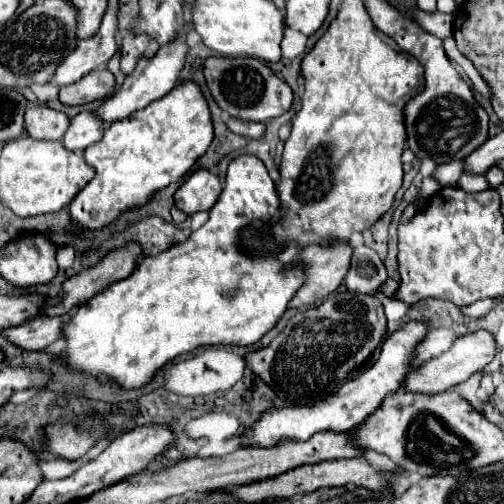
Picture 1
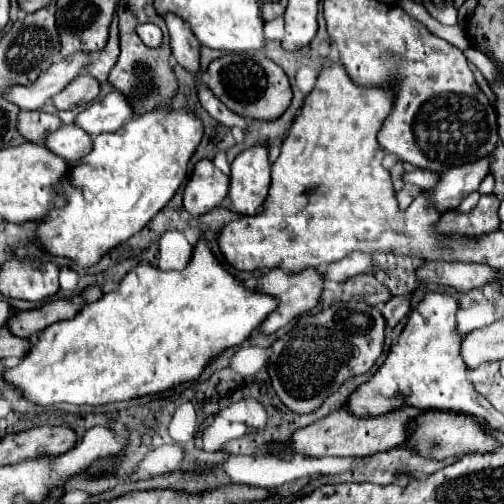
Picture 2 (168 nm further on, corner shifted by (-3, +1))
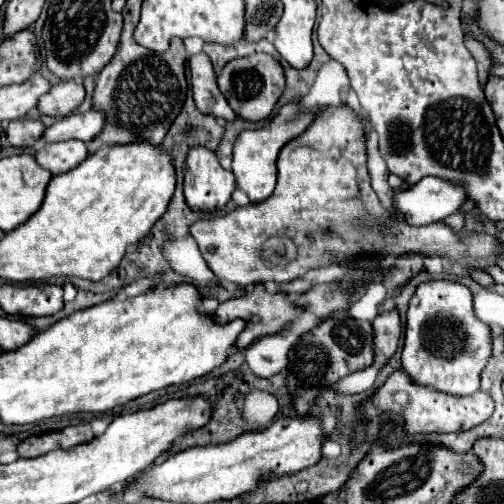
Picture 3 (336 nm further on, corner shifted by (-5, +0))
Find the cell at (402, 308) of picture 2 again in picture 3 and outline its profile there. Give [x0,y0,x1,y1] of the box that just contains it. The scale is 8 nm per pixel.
[372,310,402,358]

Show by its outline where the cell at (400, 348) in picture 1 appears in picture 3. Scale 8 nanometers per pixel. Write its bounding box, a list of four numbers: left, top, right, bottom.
[402,280,492,396]

